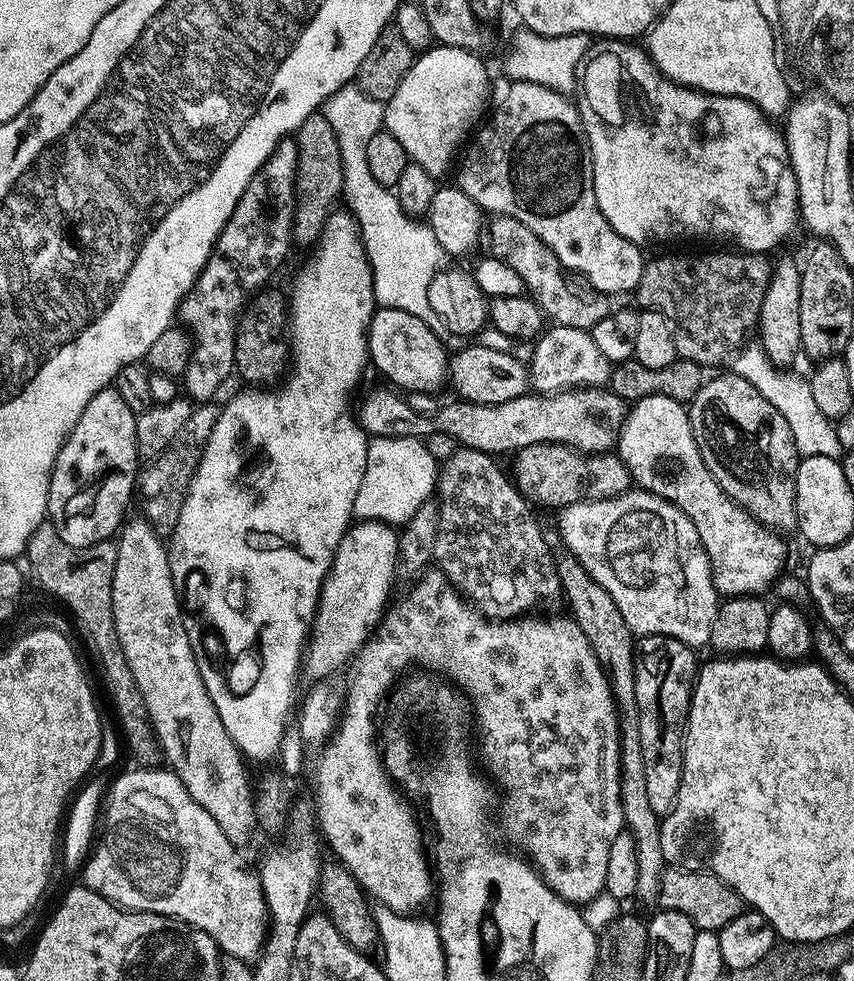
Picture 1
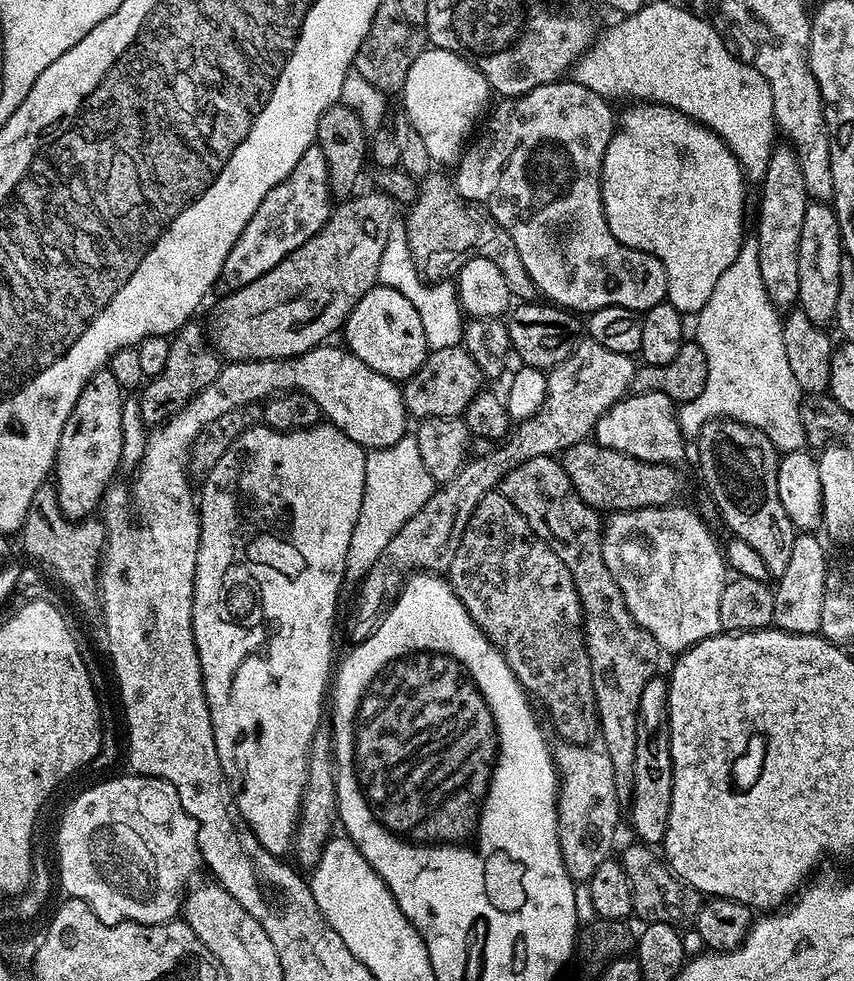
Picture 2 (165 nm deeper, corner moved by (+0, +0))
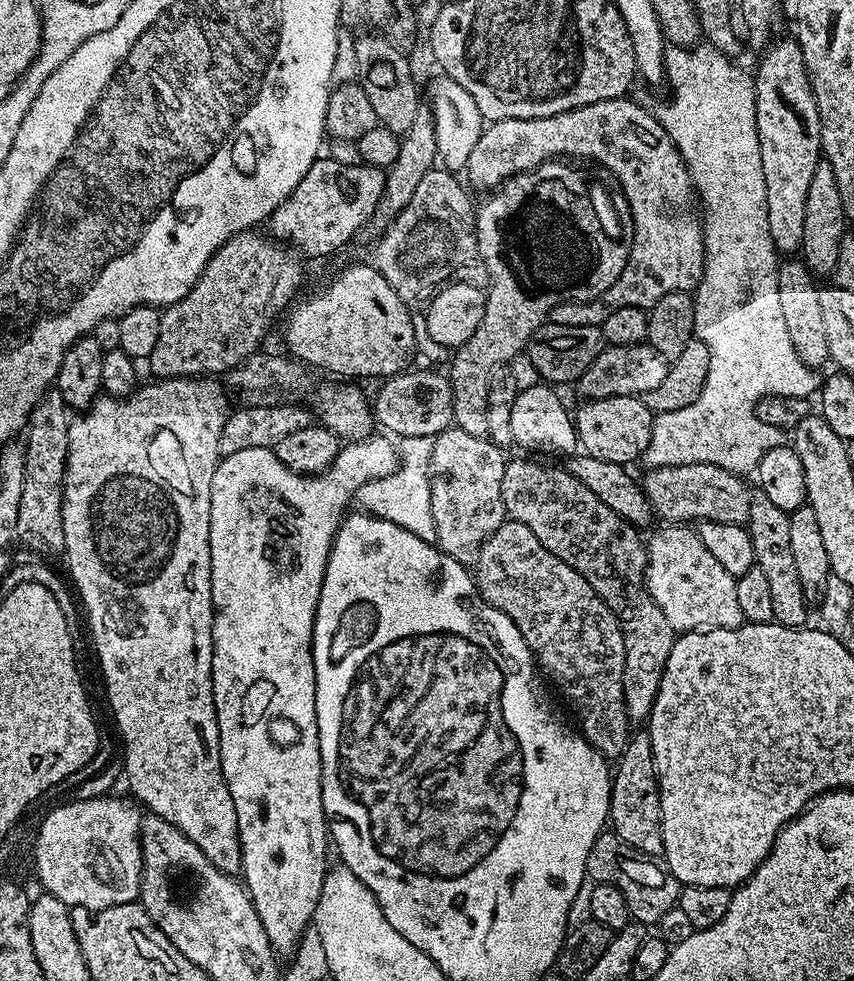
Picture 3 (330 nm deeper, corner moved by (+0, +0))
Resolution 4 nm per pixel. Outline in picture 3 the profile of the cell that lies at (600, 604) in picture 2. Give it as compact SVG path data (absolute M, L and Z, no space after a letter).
M509 459L504 466L502 474L502 502L507 519L517 520L530 530L534 530L534 538L550 550L566 566L578 570L586 582L590 582L592 589L606 602L606 606L618 618L622 630L622 642L624 643L624 683L625 712L629 721L647 721L652 712L652 703L658 692L662 670L666 664L666 658L672 649L674 629L670 622L666 622L666 614L662 614L662 606L654 602L654 598L648 593L648 583L644 581L644 570L648 565L648 553L645 541L641 533L633 524L629 524L614 510L600 501L578 480L572 477L563 467L551 468L548 464L535 464L532 460Z

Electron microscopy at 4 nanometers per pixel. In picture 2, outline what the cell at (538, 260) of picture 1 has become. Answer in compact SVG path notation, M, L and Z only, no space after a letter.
M440 170L433 171L419 181L420 193L415 202L407 209L408 224L403 225L404 237L408 239L410 254L417 271L428 282L444 282L455 277L460 267L467 260L481 256L490 258L498 270L502 270L502 278L506 278L506 286L511 290L513 297L520 302L532 302L537 299L538 289L536 283L526 274L526 266L522 266L518 250L510 238L510 234L493 216L485 214L479 207L473 206L469 201L462 199L451 175L443 176Z

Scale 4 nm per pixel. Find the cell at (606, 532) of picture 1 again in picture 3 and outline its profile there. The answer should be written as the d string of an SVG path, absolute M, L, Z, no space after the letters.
M660 526L652 537L647 537L646 551L648 553L648 565L644 570L644 581L648 583L648 593L662 606L662 614L666 614L666 622L677 633L695 632L697 630L707 630L709 628L739 628L745 623L742 610L738 607L738 590L736 589L736 577L731 576L702 546L702 538L691 527L688 526Z

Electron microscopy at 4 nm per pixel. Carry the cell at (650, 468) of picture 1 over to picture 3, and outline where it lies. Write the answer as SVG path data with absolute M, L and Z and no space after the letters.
M611 396L601 400L585 399L584 405L574 412L576 439L586 455L605 462L614 462L623 466L631 460L639 461L652 433L654 413L645 406L639 396Z

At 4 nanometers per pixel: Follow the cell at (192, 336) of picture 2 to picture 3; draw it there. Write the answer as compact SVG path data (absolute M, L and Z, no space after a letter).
M249 230L231 236L214 253L210 262L206 262L192 289L181 300L167 305L161 311L158 343L150 357L153 377L208 378L213 374L220 374L216 372L227 374L246 358L261 351L263 344L260 343L263 342L272 319L297 299L296 291L304 280L304 268L300 265L301 253L287 243L261 232Z

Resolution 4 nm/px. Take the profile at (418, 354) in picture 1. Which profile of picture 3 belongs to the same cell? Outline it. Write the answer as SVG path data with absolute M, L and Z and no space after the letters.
M371 263L350 265L345 272L338 273L321 292L314 293L309 300L302 300L291 309L292 317L284 324L284 340L288 343L287 351L313 369L325 368L328 372L337 372L340 378L387 378L401 371L407 365L404 363L408 355L413 355L416 347L413 313L409 305L404 304L398 294L394 294L390 282L386 282L386 278L382 278L380 271Z

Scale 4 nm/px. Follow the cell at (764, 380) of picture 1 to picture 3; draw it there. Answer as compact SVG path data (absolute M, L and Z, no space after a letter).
M706 42L697 43L695 46L672 46L665 51L664 54L664 75L666 77L666 84L672 87L672 97L661 106L660 109L655 109L654 115L657 120L659 120L660 125L666 130L666 134L670 134L670 138L674 142L674 146L682 154L685 164L688 165L688 173L692 176L692 183L694 185L695 195L704 203L704 216L702 212L702 227L704 229L704 273L700 279L700 285L694 289L694 336L703 342L704 345L710 350L710 366L708 367L708 373L706 374L706 382L702 386L702 390L698 394L698 398L694 402L690 402L690 406L682 406L682 410L670 410L669 412L659 413L653 419L652 422L652 433L650 434L650 440L648 445L644 450L642 457L643 463L647 465L648 468L661 468L662 466L686 466L687 464L713 464L714 466L722 466L726 470L735 472L737 474L752 474L755 473L758 462L762 458L762 454L766 454L771 448L774 447L774 440L771 440L774 430L770 426L766 426L766 422L762 422L762 418L756 416L756 403L761 400L764 396L769 396L770 394L782 394L783 396L799 396L801 398L808 398L819 389L822 383L822 376L819 371L810 366L806 366L802 362L802 358L798 358L798 354L794 354L794 346L790 342L790 333L786 330L786 322L782 318L782 298L778 298L778 278L776 277L776 269L778 267L778 253L774 242L770 238L770 221L766 219L766 178L762 178L762 154L758 150L758 130L756 129L756 81L751 75L748 76L743 72L742 69L736 65L737 61L730 56L723 56L719 50L714 46L710 46Z

